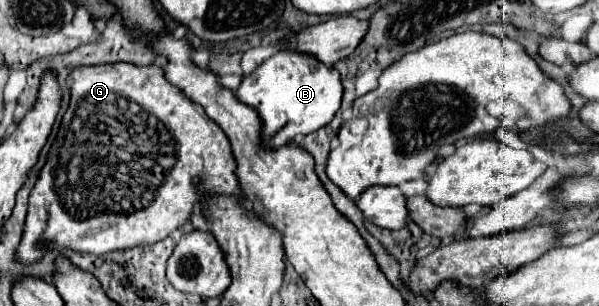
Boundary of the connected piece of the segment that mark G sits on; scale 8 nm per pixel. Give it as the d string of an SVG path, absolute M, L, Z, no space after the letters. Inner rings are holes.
M130 63L78 67L70 73L70 79L70 105L48 151L46 165L38 173L38 183L30 193L26 227L20 247L16 249L18 263L32 265L40 261L46 249L36 247L102 255L118 249L152 245L188 223L204 197L212 193L242 197L228 137L204 113L202 105L194 103L182 89L166 81L158 67L136 67ZM116 109L142 111L140 115L116 115ZM194 179L200 179L200 183L196 185Z

